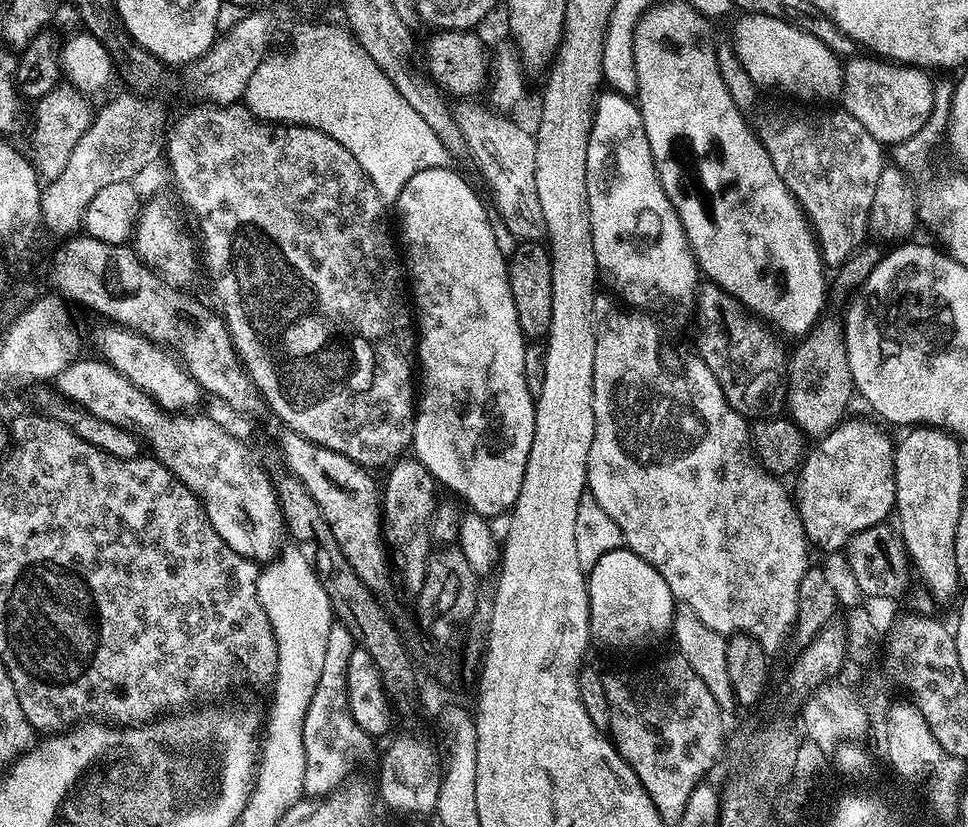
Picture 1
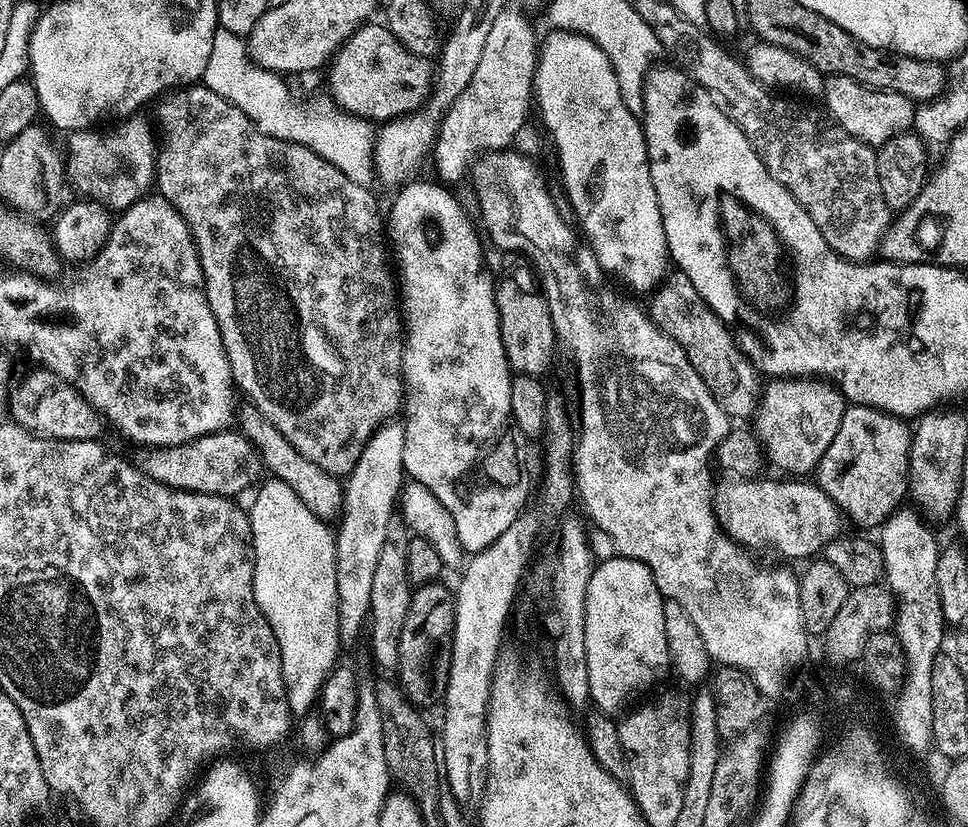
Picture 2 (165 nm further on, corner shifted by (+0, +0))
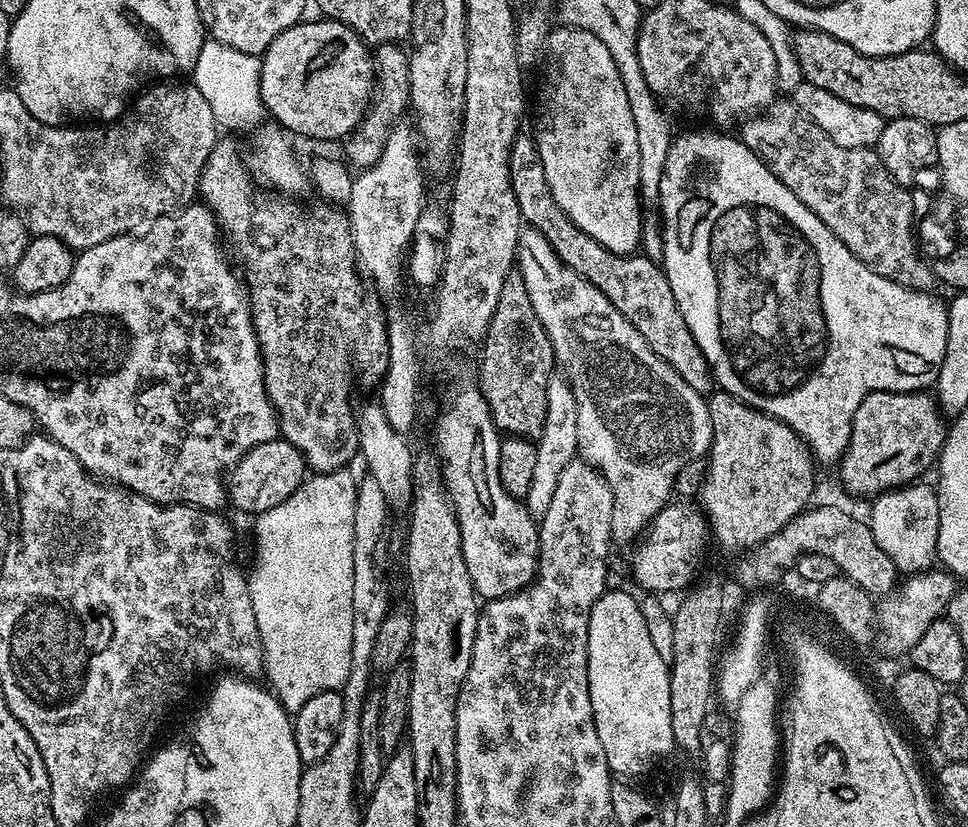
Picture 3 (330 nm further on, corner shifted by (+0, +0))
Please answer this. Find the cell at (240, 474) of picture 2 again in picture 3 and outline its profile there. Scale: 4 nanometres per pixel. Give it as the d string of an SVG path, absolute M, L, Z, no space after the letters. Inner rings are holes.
M277 438L262 446L254 446L236 463L226 480L226 496L230 504L244 512L269 512L274 506L293 496L305 479L304 455L288 440Z

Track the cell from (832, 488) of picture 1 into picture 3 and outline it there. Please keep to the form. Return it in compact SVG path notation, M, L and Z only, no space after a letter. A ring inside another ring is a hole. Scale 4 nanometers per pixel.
M869 392L854 413L852 434L848 449L844 451L840 464L840 480L848 492L856 496L875 498L894 488L903 488L919 481L928 467L937 463L946 439L945 417L940 411L935 395L923 392Z

